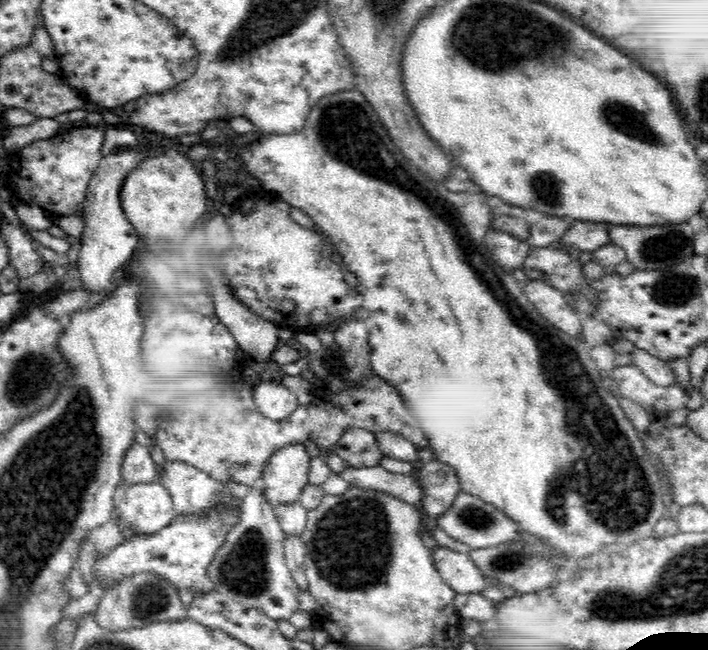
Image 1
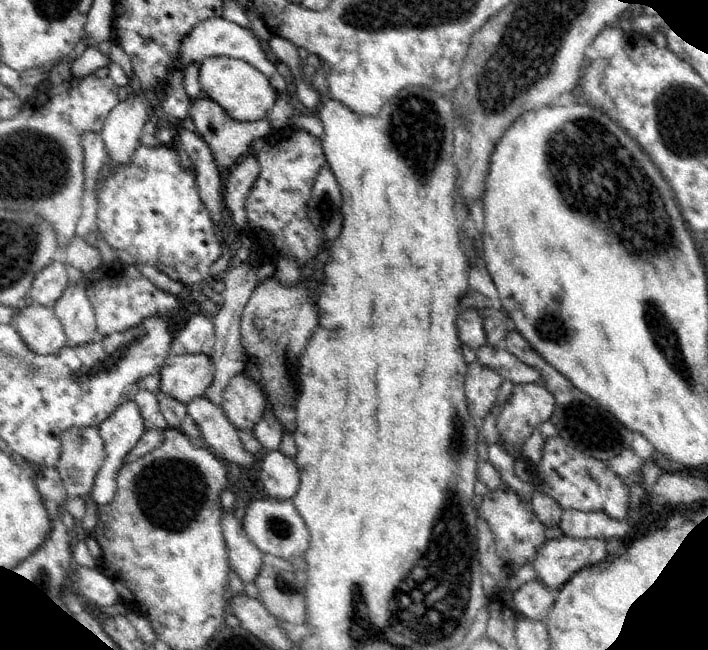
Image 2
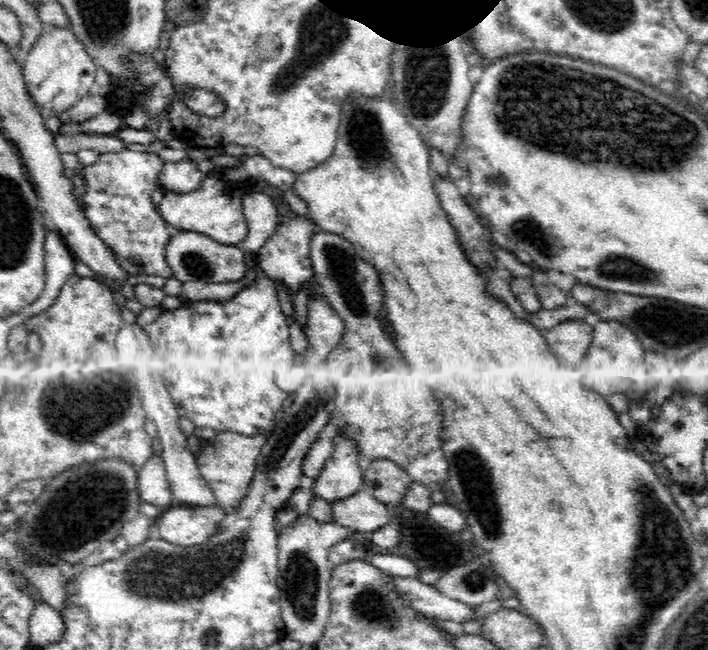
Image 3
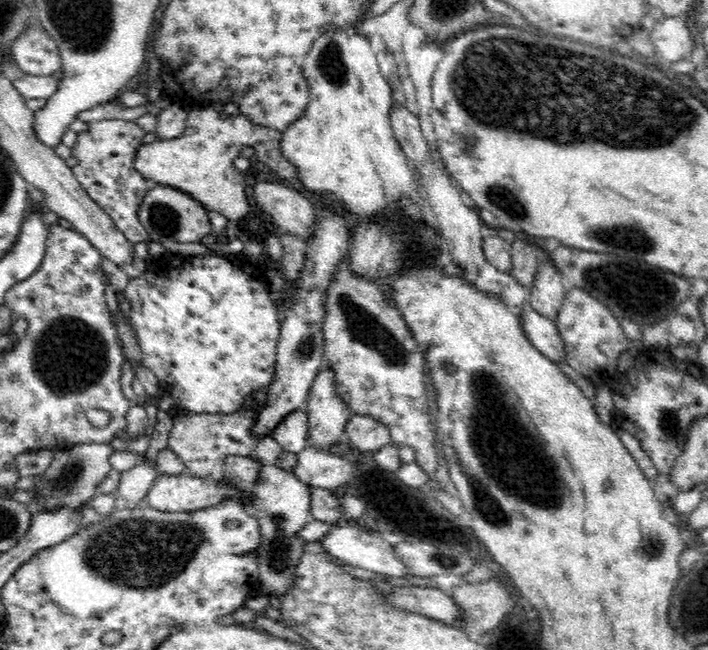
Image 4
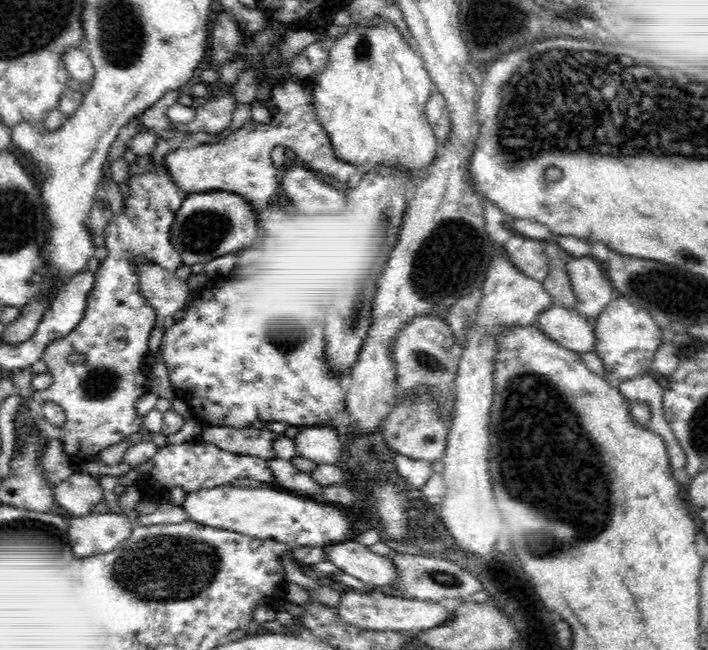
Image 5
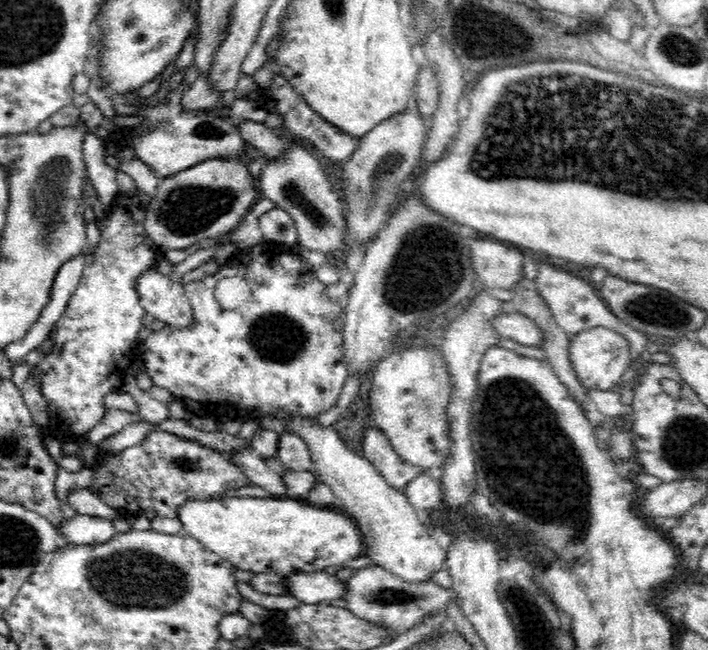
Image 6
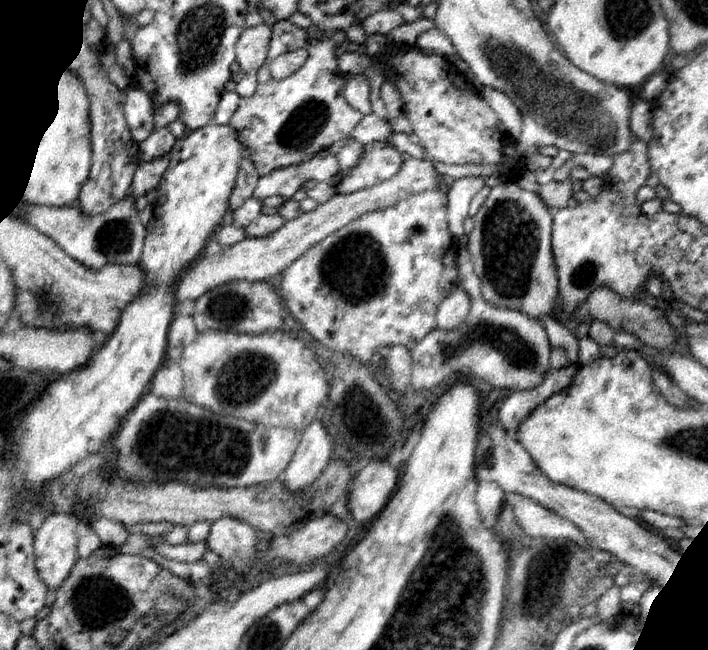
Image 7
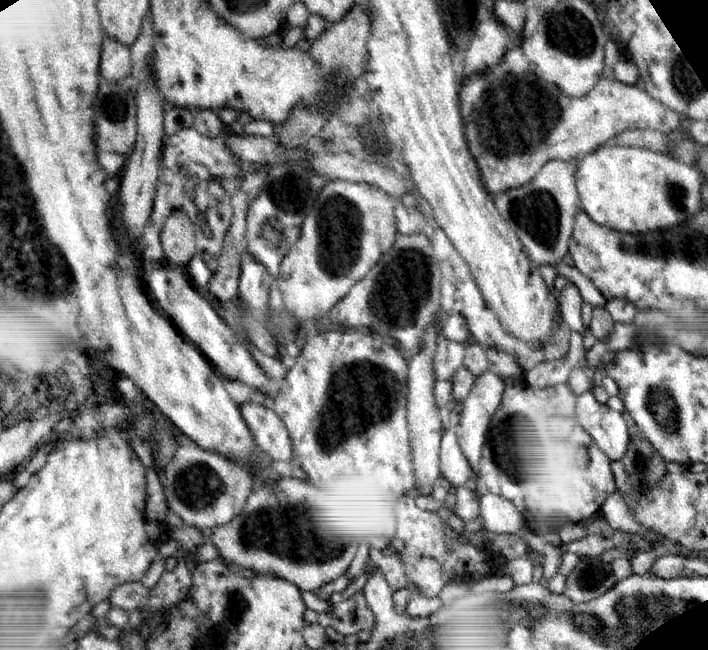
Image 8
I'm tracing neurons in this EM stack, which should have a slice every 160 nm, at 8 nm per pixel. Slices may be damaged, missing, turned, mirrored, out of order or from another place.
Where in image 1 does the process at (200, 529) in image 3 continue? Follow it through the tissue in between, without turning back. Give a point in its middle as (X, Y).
(147, 508)

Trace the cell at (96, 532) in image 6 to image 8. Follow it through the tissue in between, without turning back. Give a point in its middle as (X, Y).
(608, 429)

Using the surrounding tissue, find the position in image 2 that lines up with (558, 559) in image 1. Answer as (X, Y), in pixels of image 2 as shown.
(337, 613)

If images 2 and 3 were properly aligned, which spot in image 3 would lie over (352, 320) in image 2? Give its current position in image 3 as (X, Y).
(424, 358)

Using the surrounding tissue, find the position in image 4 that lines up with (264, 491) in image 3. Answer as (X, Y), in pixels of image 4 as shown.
(242, 461)

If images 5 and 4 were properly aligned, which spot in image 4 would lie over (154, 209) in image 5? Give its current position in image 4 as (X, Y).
(115, 182)

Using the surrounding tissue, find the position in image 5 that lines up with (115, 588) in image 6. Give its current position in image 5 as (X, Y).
(137, 584)

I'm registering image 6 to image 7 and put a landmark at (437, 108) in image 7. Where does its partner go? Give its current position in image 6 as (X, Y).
(104, 333)

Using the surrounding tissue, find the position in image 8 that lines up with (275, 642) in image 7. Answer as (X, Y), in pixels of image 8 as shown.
(114, 114)

